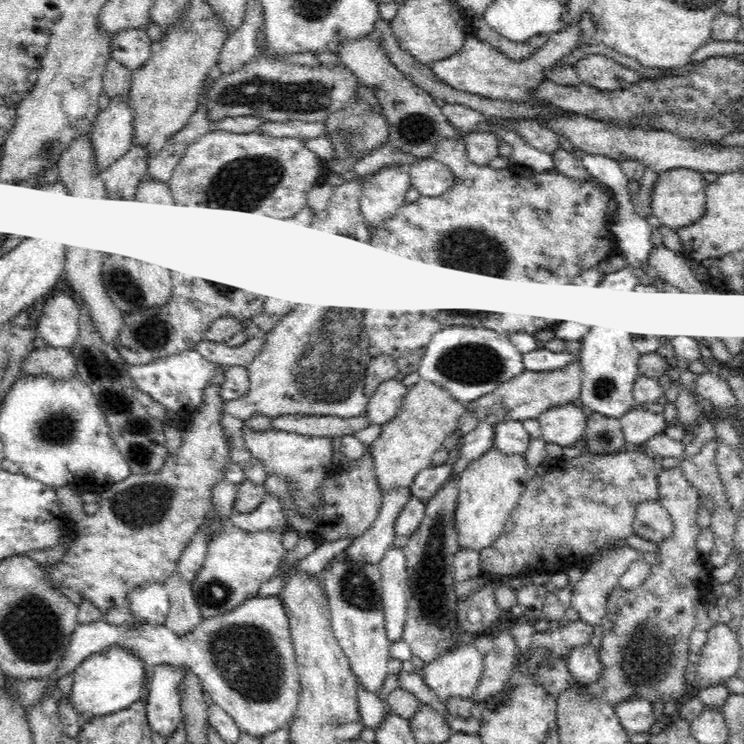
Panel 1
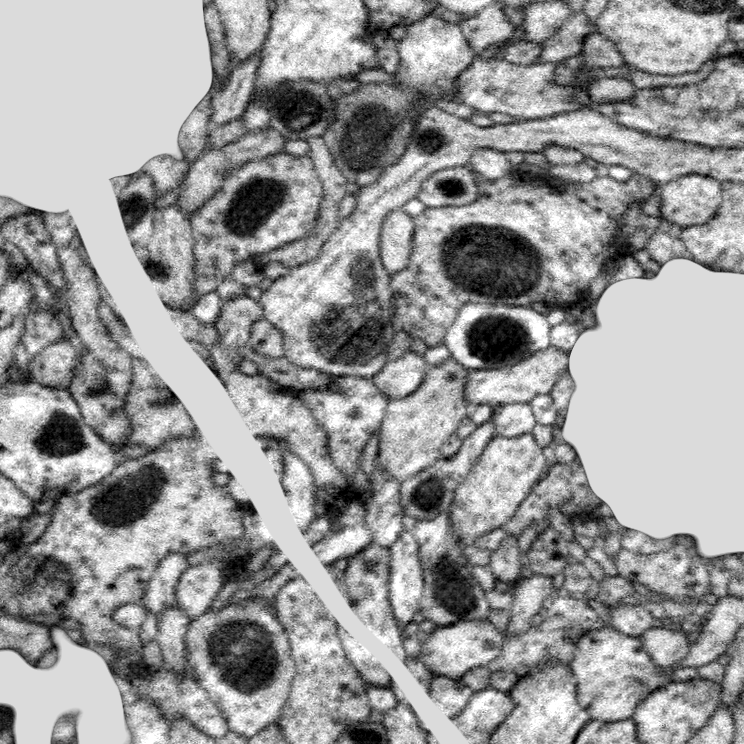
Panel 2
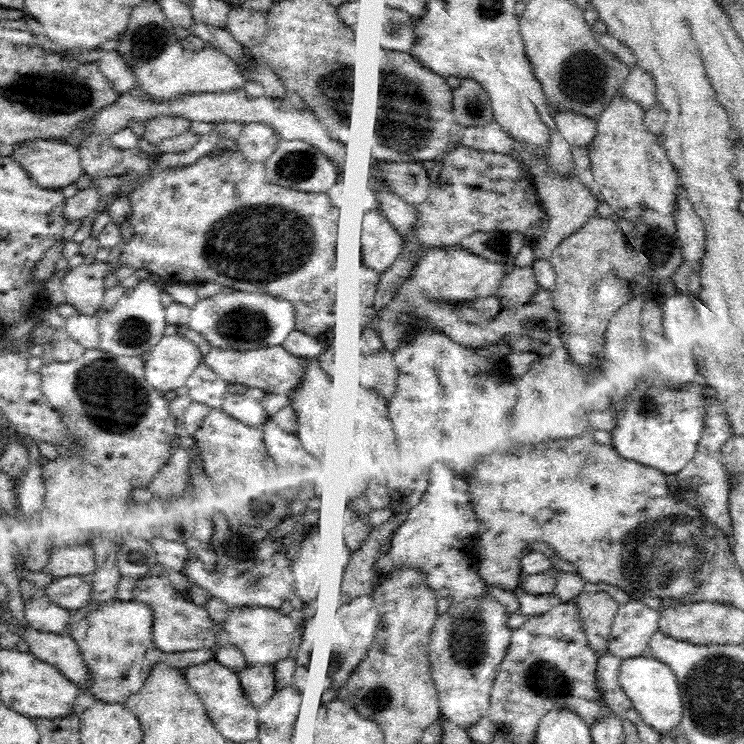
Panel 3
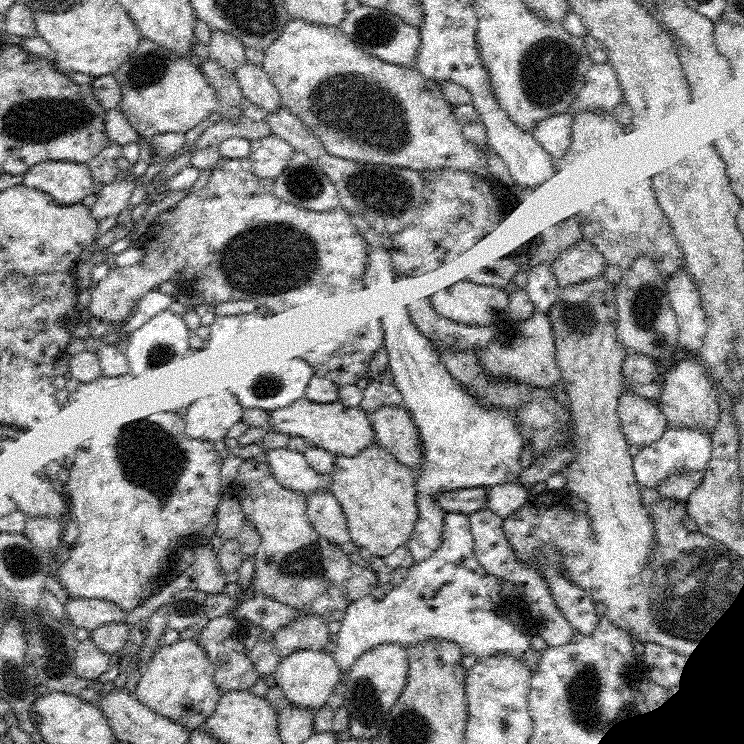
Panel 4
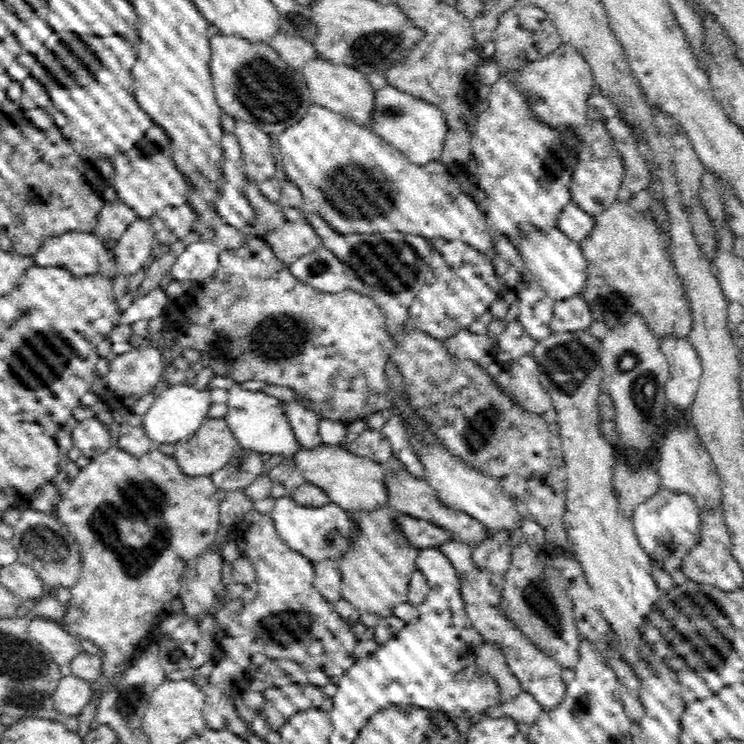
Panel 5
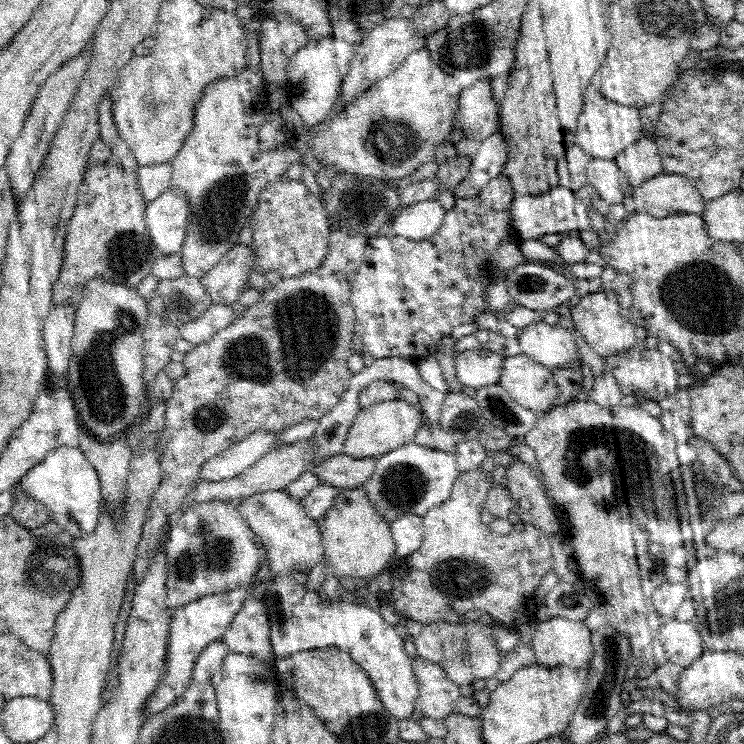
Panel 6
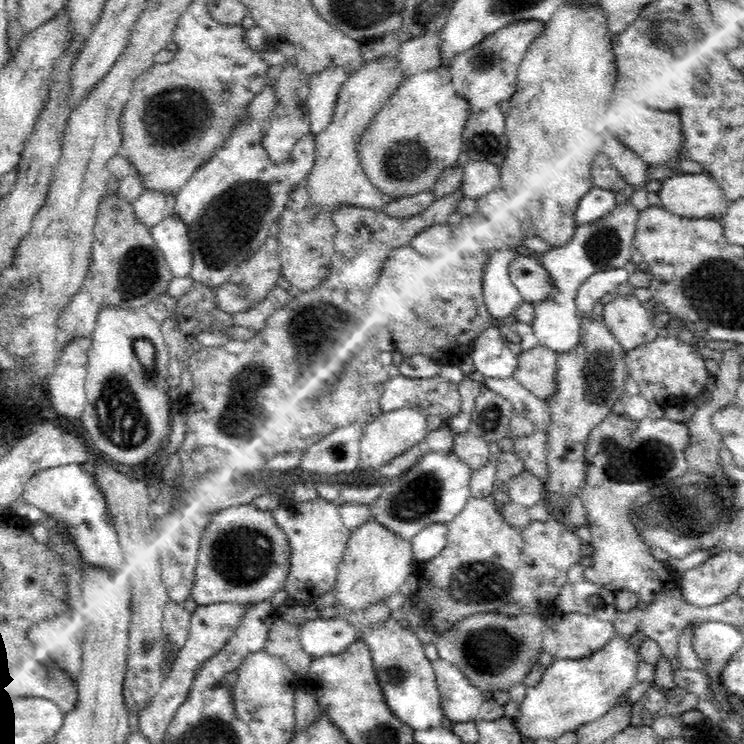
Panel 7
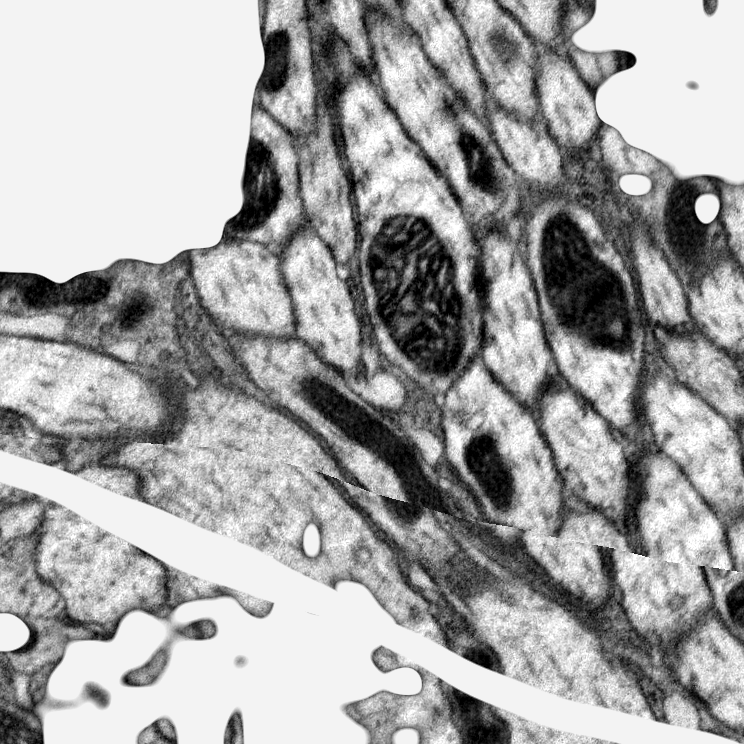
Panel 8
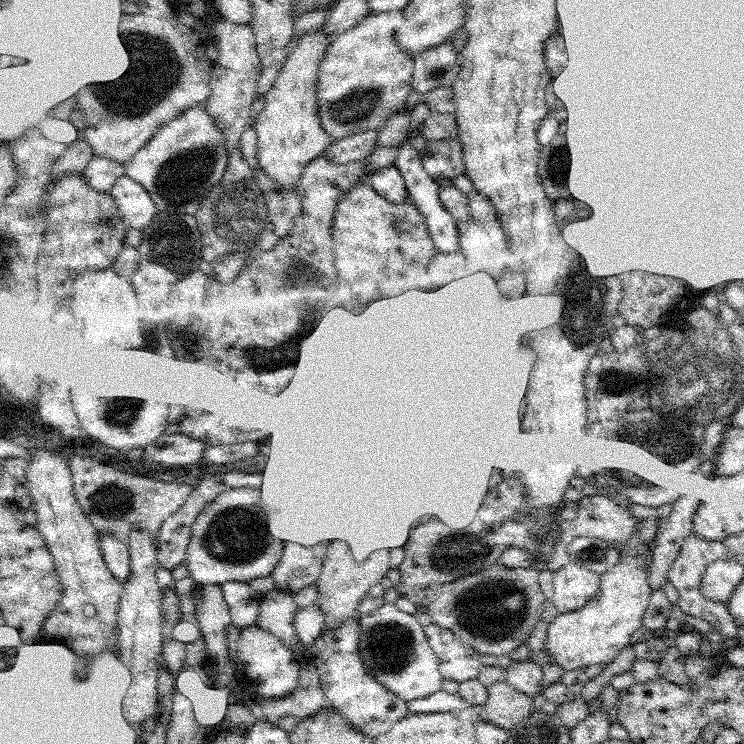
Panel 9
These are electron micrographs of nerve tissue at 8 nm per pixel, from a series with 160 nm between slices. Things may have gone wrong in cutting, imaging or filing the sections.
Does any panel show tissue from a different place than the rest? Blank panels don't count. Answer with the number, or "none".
8

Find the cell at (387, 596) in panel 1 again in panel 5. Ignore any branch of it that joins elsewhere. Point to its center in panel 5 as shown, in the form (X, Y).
(430, 665)

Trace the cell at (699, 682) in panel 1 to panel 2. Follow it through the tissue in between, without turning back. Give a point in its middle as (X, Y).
(726, 616)

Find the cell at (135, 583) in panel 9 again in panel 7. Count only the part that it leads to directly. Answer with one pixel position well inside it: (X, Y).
(128, 500)

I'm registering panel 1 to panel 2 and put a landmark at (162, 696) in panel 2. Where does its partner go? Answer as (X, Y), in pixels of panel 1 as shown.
(174, 696)

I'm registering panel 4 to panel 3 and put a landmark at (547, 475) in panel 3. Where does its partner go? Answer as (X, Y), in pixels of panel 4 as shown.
(568, 514)

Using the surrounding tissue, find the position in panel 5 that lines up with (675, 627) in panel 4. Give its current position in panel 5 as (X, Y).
(662, 663)

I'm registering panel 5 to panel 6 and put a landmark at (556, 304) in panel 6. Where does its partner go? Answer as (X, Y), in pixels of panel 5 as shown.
(187, 360)

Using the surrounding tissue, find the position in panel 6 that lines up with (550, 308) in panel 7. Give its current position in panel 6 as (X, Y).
(524, 307)

